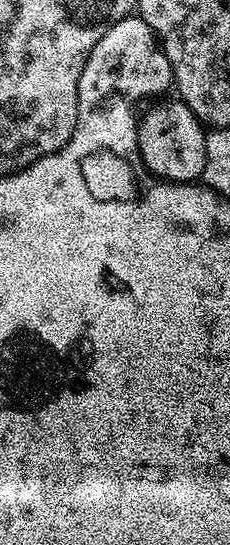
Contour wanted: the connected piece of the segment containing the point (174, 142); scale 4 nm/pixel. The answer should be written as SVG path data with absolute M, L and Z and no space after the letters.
M173 98L167 104L155 103L138 120L138 149L147 170L160 180L169 180L175 184L198 182L206 174L206 134L207 129L201 120L192 114L192 110L181 99Z

